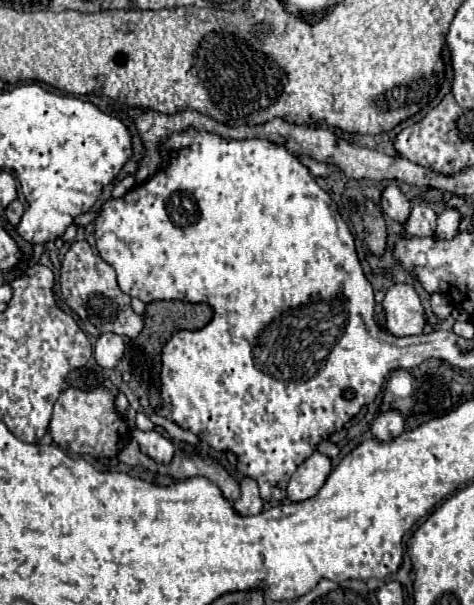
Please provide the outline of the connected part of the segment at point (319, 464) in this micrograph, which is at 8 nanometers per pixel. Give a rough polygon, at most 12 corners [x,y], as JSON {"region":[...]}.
{"region":[[313,452],[291,476],[291,502],[313,498],[331,474],[331,460]]}

